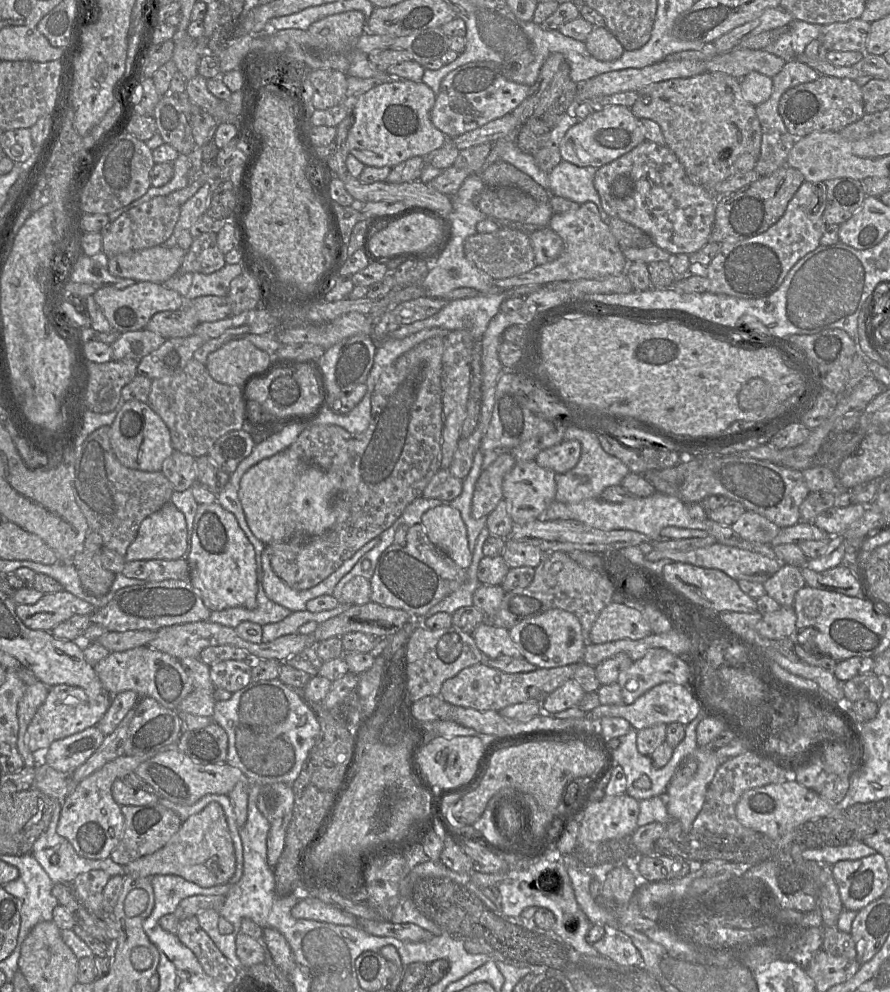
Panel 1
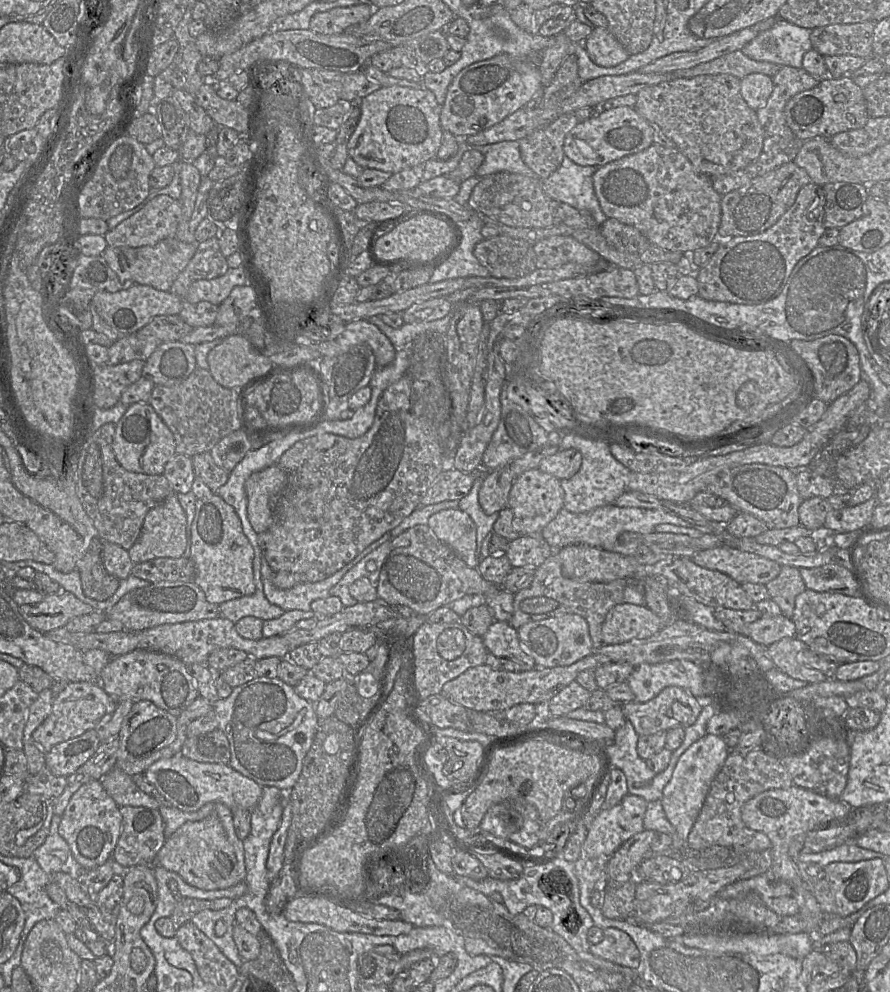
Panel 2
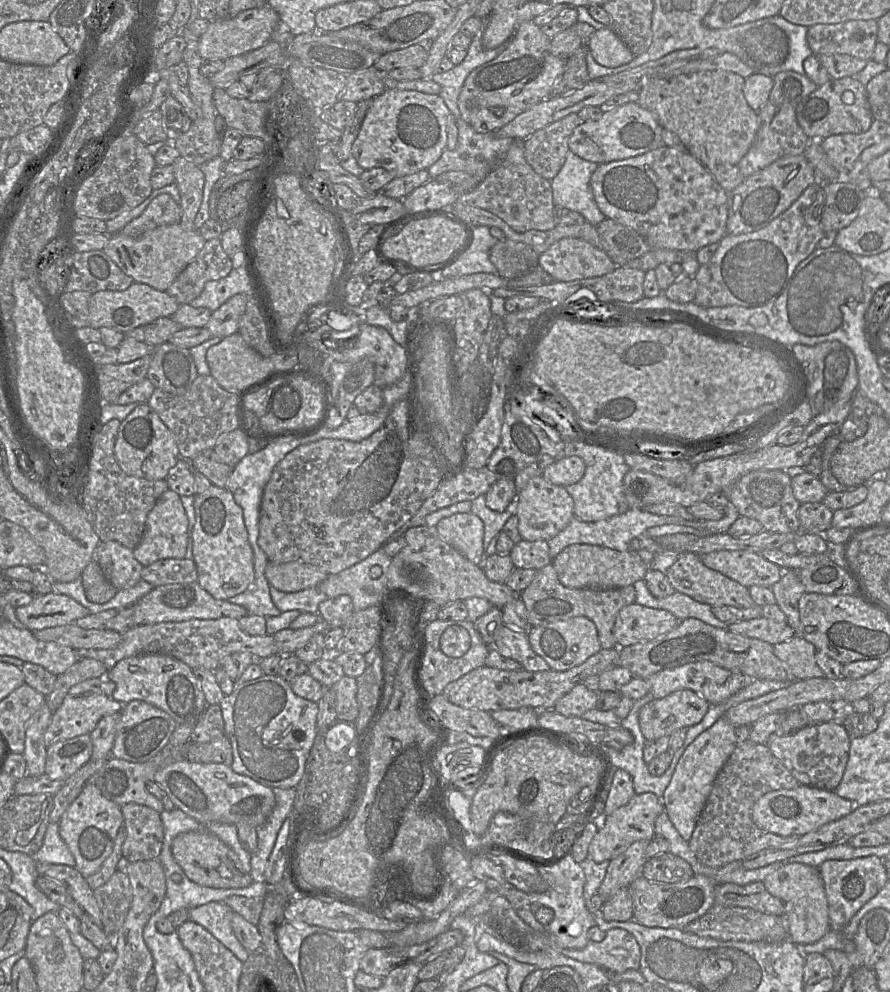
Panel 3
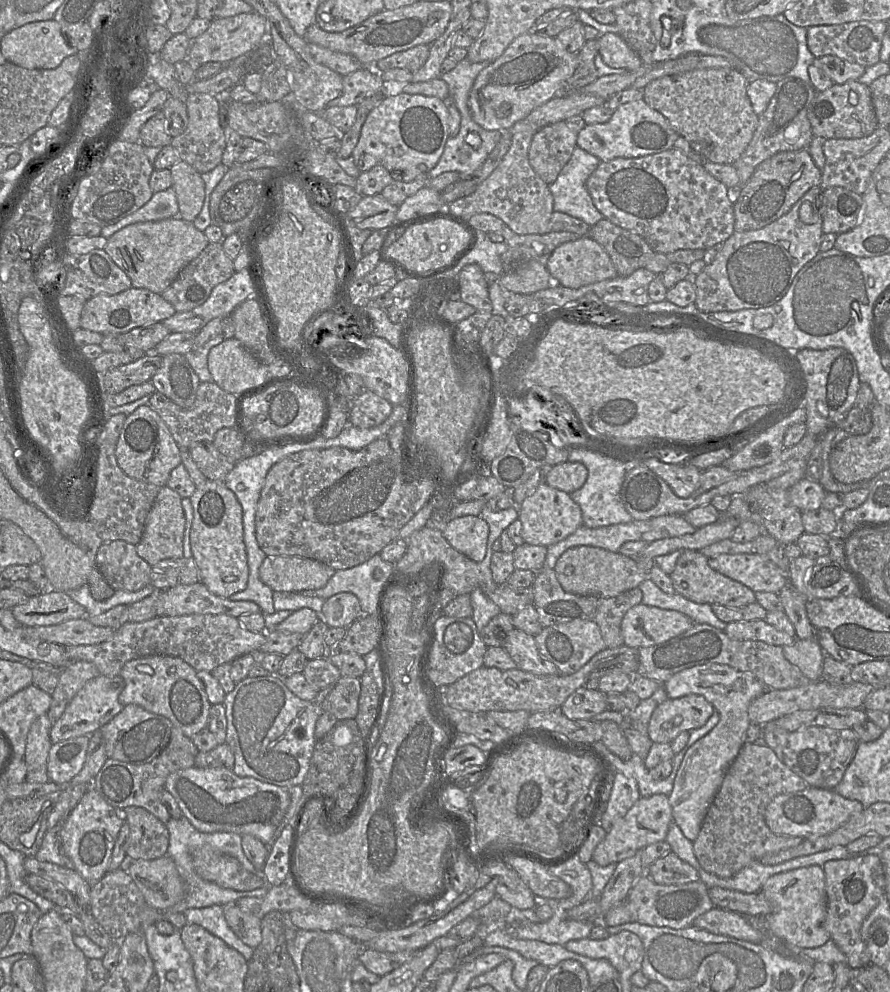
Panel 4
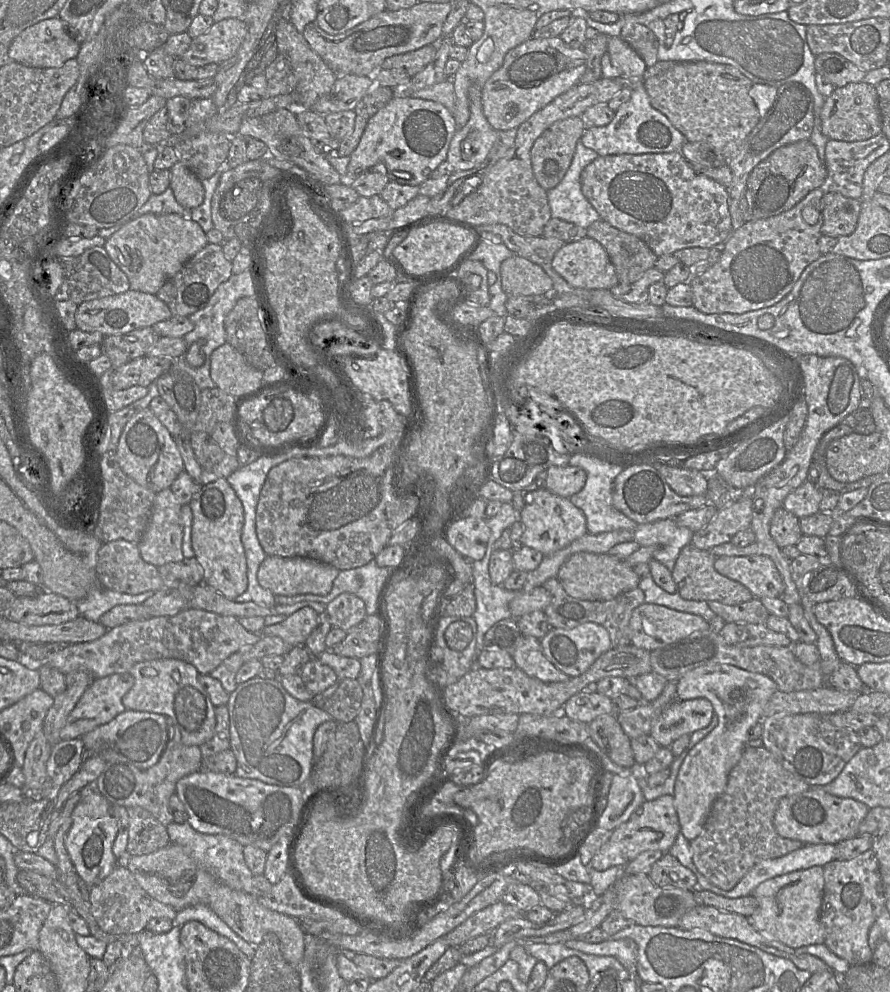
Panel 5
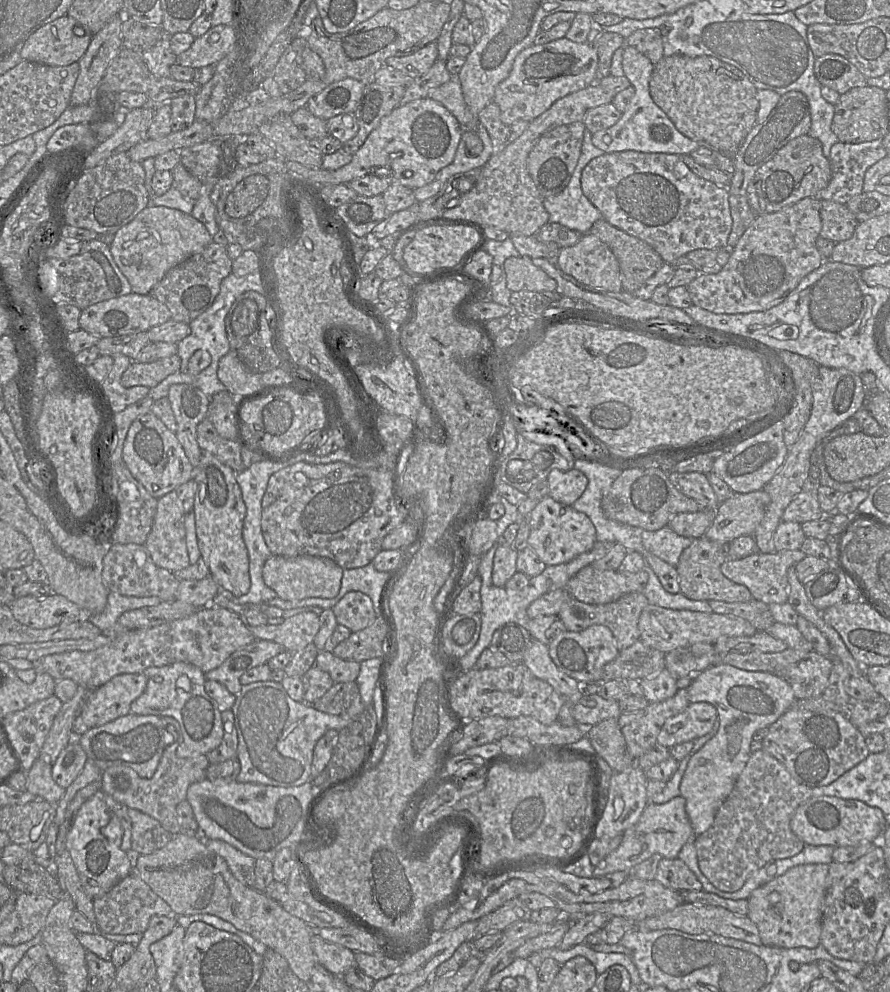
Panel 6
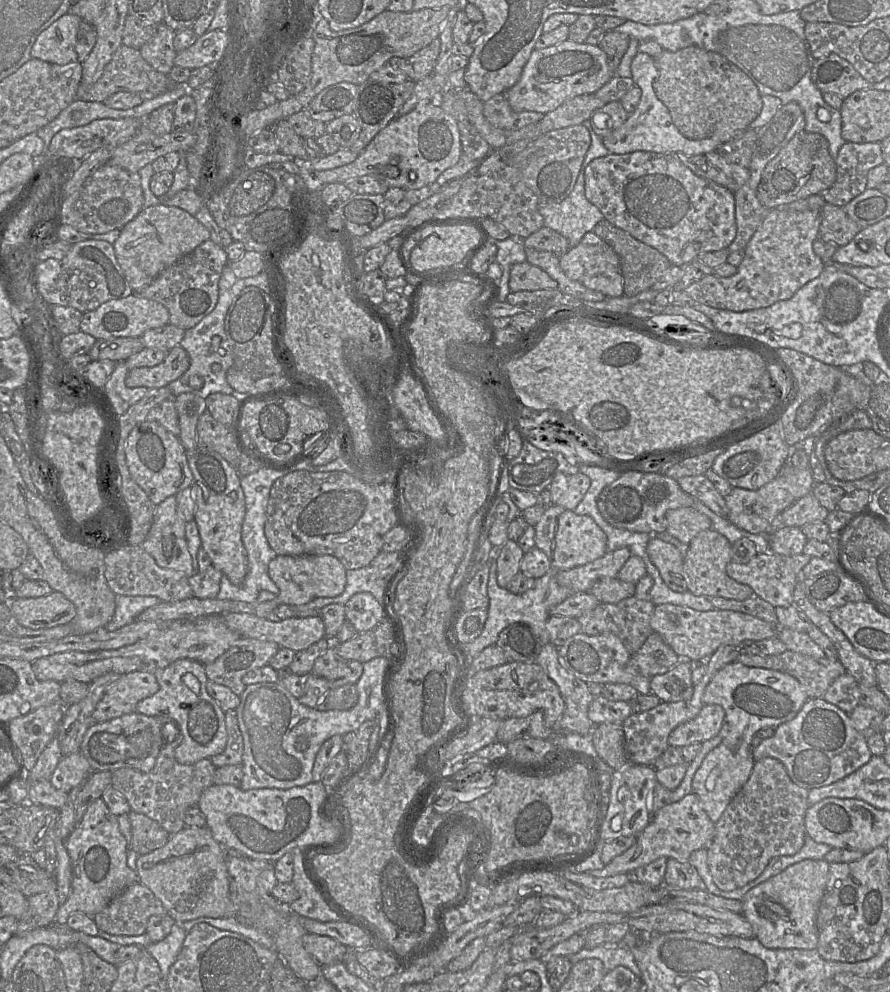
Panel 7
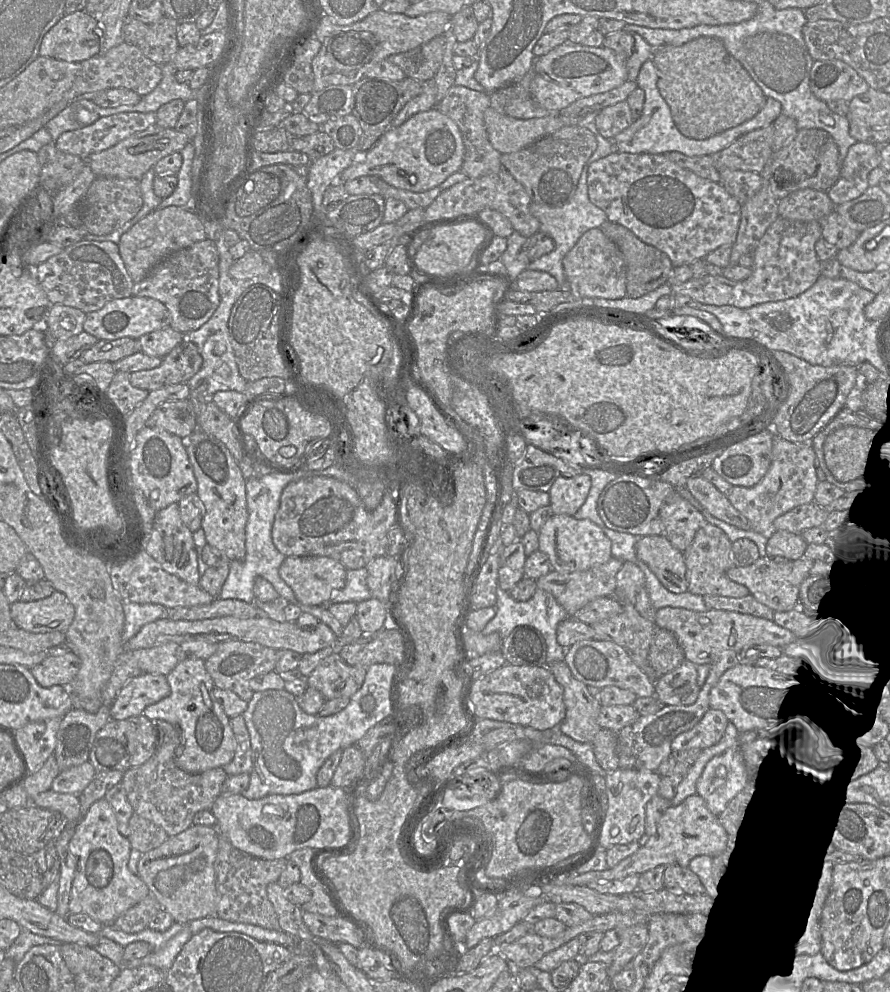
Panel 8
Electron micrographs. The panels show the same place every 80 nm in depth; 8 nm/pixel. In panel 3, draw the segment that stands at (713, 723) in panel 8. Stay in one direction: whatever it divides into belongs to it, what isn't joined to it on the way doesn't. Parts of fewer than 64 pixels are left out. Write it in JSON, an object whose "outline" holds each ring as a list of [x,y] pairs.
{"outline":[[[688,689],[653,699],[640,709],[638,721],[641,733],[646,741],[669,737],[677,729],[698,724],[709,707],[704,698]]]}

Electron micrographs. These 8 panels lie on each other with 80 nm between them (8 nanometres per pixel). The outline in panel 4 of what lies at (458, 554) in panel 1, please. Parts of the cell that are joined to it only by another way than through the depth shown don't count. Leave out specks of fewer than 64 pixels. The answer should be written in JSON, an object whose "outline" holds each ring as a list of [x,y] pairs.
{"outline":[[[465,515],[445,521],[441,532],[454,549],[472,561],[479,563],[484,559],[489,526],[480,516]]]}

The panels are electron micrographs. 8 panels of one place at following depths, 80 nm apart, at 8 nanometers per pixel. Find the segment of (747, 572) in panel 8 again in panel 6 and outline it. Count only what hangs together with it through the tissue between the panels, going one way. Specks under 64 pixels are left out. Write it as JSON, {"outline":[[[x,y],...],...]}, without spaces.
{"outline":[[[782,550],[772,553],[754,552],[744,558],[727,558],[720,566],[721,572],[731,581],[746,586],[755,600],[766,604],[784,603],[788,600],[787,572],[806,554],[801,550]]]}

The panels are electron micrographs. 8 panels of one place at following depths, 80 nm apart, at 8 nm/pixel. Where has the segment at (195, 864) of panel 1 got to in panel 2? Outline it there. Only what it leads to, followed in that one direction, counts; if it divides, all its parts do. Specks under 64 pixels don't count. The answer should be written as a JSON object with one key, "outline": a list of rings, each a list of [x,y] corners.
{"outline":[[[216,814],[199,821],[188,821],[179,827],[157,853],[150,866],[160,865],[175,872],[189,885],[202,890],[217,890],[241,882],[236,854]]]}

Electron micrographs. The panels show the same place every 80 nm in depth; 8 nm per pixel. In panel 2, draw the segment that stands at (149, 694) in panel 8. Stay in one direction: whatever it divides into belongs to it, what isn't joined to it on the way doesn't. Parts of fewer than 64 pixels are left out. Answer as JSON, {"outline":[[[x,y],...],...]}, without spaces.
{"outline":[[[72,682],[54,697],[51,714],[33,732],[37,745],[48,752],[54,745],[76,738],[90,729],[106,714],[113,712],[117,700],[107,694],[99,682]]]}

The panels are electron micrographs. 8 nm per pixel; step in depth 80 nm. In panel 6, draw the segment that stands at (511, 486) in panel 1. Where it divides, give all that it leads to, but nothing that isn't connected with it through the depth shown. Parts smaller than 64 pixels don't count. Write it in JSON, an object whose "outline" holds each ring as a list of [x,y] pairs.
{"outline":[[[549,495],[538,502],[528,515],[530,535],[528,546],[548,565],[567,563],[590,551],[597,542],[596,529],[590,518],[582,512],[555,501]]]}

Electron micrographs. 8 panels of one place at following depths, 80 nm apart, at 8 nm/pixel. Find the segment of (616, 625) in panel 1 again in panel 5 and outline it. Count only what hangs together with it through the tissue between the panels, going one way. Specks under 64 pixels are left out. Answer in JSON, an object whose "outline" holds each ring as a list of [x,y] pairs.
{"outline":[[[646,602],[633,610],[629,626],[631,644],[647,651],[661,648],[693,632],[711,627],[699,615]]]}

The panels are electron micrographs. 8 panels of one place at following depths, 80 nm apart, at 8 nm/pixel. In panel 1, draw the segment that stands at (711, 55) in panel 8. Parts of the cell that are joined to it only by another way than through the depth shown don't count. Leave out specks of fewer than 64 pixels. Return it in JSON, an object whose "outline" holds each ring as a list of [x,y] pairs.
{"outline":[[[720,72],[656,82],[641,88],[630,108],[638,119],[656,122],[691,181],[714,194],[714,187],[739,171],[754,169],[762,130],[756,107],[742,93],[741,81]]]}

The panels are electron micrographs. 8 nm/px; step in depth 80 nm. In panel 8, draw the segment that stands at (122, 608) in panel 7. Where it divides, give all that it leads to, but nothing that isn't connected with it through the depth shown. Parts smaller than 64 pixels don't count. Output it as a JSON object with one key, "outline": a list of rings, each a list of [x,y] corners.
{"outline":[[[123,601],[125,615],[122,633],[123,643],[135,636],[144,625],[158,619],[166,618],[167,610],[166,607],[159,604],[139,604]]]}

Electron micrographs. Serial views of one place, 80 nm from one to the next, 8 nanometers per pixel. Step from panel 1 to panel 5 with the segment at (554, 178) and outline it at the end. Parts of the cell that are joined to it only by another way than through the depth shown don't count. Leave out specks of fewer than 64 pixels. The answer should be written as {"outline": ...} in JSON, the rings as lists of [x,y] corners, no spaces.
{"outline":[[[578,141],[572,163],[564,178],[556,187],[547,191],[552,217],[574,223],[585,229],[601,219],[581,188],[582,171],[598,157],[597,152]]]}

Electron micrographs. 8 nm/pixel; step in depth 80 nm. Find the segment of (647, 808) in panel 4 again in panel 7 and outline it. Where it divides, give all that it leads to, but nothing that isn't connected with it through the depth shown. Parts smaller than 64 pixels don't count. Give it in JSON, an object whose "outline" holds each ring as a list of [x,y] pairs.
{"outline":[[[688,794],[680,801],[659,809],[649,824],[636,836],[635,843],[616,856],[602,869],[585,872],[594,877],[609,877],[616,874],[631,874],[635,869],[647,865],[658,858],[672,858],[679,862],[688,862],[690,855],[699,849],[707,848],[715,833],[715,823],[711,821],[702,807],[700,798]]]}

